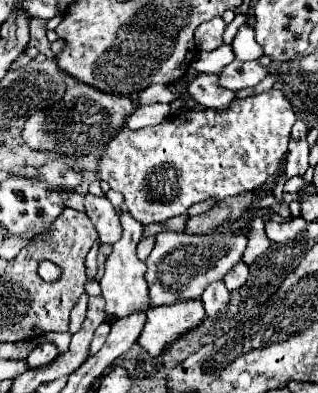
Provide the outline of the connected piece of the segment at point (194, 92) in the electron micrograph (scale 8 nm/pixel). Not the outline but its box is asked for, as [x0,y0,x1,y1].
[189,73,235,111]

